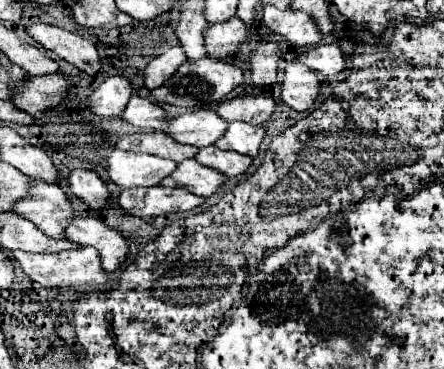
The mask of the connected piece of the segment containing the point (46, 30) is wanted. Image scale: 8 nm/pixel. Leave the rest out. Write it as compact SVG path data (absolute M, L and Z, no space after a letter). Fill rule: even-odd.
M30 24L26 26L26 34L32 36L36 42L40 42L44 48L52 50L58 58L74 64L86 74L90 76L98 74L100 70L98 52L88 38L52 24Z

